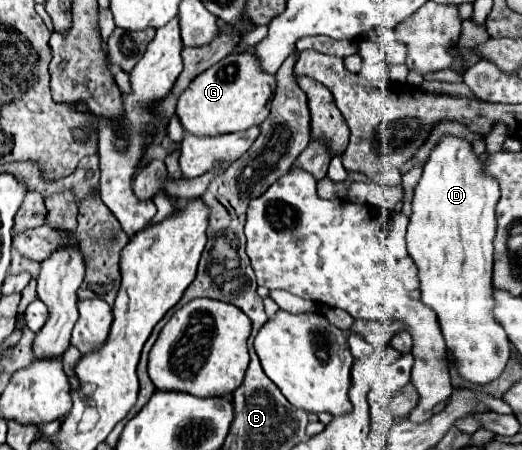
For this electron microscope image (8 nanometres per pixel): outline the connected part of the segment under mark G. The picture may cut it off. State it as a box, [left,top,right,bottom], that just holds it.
[176,52,276,136]

